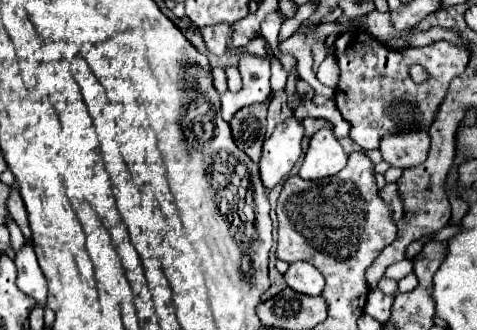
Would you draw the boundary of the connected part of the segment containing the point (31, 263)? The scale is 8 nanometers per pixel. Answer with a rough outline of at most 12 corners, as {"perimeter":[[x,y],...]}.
{"perimeter":[[32,244],[16,254],[18,288],[46,308],[46,280]]}

